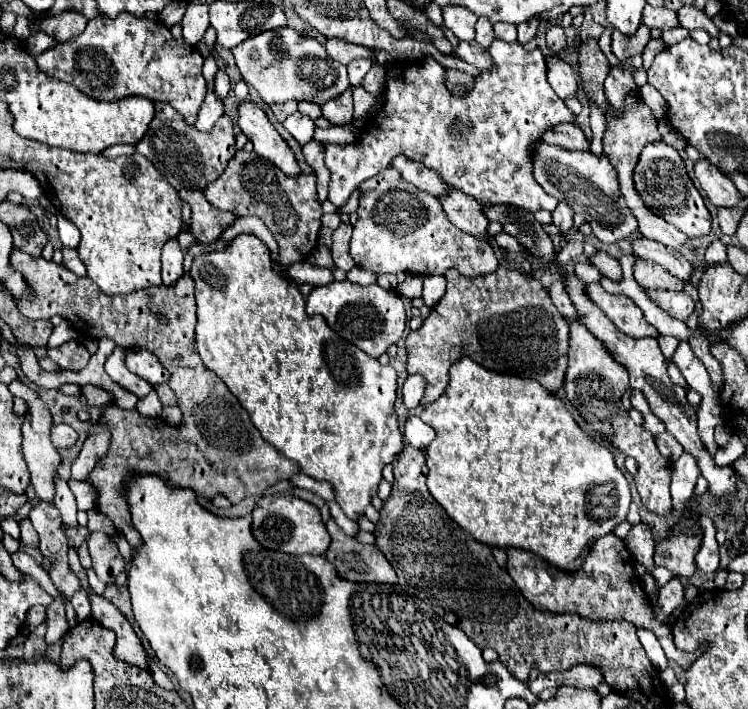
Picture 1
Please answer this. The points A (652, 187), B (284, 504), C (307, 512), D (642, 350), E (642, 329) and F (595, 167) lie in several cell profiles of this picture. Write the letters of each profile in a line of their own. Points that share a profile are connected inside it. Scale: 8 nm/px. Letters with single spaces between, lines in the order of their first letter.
A
B C
D
E
F

